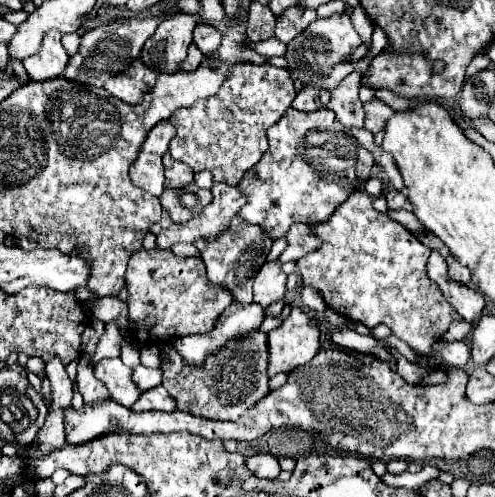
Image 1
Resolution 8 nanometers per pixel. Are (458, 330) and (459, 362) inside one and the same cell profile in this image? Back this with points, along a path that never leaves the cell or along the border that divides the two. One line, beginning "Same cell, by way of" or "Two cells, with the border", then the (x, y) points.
Two cells, with the border (438, 342), (449, 344), (450, 342), (466, 340)

